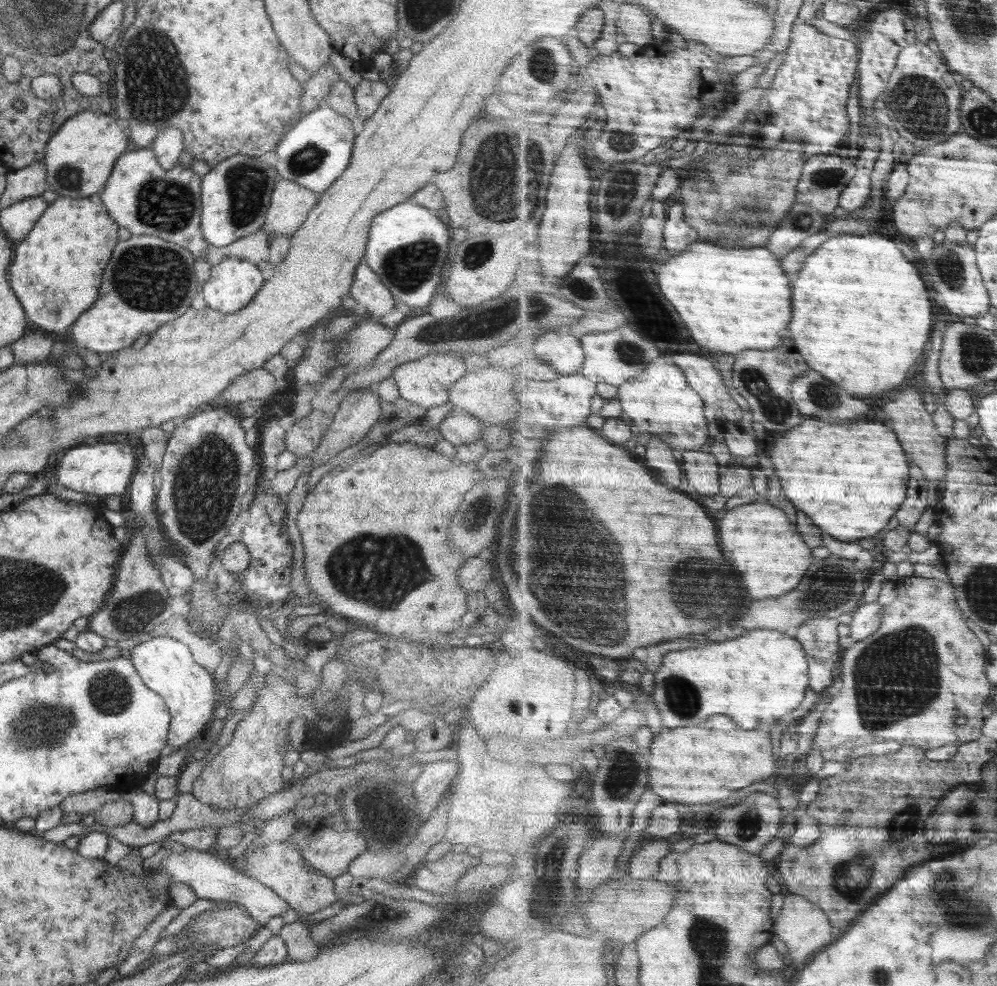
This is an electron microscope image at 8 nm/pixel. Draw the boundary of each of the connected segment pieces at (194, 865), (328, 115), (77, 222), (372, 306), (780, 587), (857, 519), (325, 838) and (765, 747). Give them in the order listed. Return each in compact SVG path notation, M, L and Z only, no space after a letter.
M187 848L185 852L172 852L162 859L159 866L162 868L162 872L166 872L170 876L173 884L190 886L198 898L210 899L214 902L232 901L240 903L248 911L252 920L260 923L260 925L265 926L271 918L280 916L286 910L291 909L288 901L280 898L276 892L264 884L260 884L258 880L238 871L234 862L224 857L221 852L213 853Z
M323 101L318 108L310 110L306 116L296 121L278 141L275 148L278 159L274 167L281 179L298 183L317 194L322 194L348 167L356 135L352 121L332 110Z
M98 194L76 200L59 196L48 204L32 232L16 246L14 262L7 269L9 283L27 319L45 331L62 333L88 310L100 286L100 272L106 268L118 242L118 226L108 216Z
M364 260L354 272L350 292L357 305L364 306L372 319L386 316L395 307L394 296Z
M761 499L732 509L720 524L724 552L742 574L742 582L754 600L779 597L795 591L815 563L813 548L804 540L800 528L796 528L790 520L791 517L782 508Z
M810 418L802 426L786 432L775 443L770 456L776 462L776 472L786 496L802 508L814 524L824 528L828 534L843 541L859 541L861 538L874 538L886 530L886 525L898 513L908 499L908 484L912 476L911 459L900 444L894 430L882 422L868 424L828 424L820 418Z
M340 813L328 815L322 820L311 818L296 824L295 831L288 836L288 841L292 841L298 847L300 854L312 867L323 871L324 875L332 880L343 872L348 872L352 859L367 850L367 842L364 836L360 835L358 831L350 829Z
M714 716L694 728L670 728L653 740L652 788L670 802L718 802L730 798L736 788L752 786L776 773L781 758L774 758L768 730L744 730L730 716Z

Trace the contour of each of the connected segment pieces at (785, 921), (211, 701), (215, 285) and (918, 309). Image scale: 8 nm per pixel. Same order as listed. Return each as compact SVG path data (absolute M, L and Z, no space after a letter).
M790 892L784 896L785 902L781 915L776 919L776 934L785 942L796 960L804 960L820 951L820 948L832 944L836 936L829 914L820 905L810 901L804 895Z
M145 636L144 642L130 649L130 660L149 690L156 692L169 709L170 720L167 744L182 748L199 737L205 725L213 720L219 706L219 689L214 678L192 656L186 643L168 636Z
M226 256L219 264L211 268L210 276L200 290L204 294L208 307L222 313L232 314L250 303L260 287L264 285L266 277L266 272L260 271L256 265L240 258Z
M848 233L832 237L826 241L826 244L814 250L812 255L807 259L806 268L800 272L800 278L796 280L796 316L792 318L792 336L798 342L798 350L804 354L811 368L822 372L824 376L836 380L840 386L844 386L852 394L880 394L892 388L898 388L900 384L906 382L910 368L916 364L916 360L924 354L926 344L932 338L934 330L934 314L932 314L932 300L930 292L920 276L920 270L904 256L900 246L886 238L886 236L868 236L868 234Z

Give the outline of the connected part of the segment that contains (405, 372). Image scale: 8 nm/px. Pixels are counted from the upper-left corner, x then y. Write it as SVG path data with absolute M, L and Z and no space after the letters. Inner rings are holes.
M458 352L428 353L416 360L396 366L392 376L396 380L402 398L428 410L448 403L448 389L452 388L452 384L462 378L466 371L463 355Z

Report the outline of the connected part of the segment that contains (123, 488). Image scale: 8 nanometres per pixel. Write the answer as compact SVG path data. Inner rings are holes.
M110 438L99 441L95 445L72 448L60 458L60 461L57 461L58 470L56 470L54 484L73 491L96 495L96 499L100 500L100 503L89 505L103 509L103 501L106 500L107 496L111 494L122 495L127 492L137 466L136 452L137 446L131 442L122 444Z

